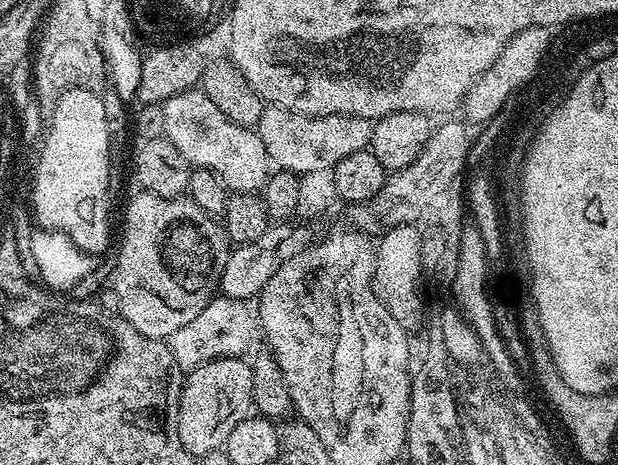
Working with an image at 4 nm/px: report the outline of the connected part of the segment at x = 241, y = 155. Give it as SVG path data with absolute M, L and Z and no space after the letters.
M202 89L177 93L177 97L169 97L161 106L165 113L163 135L177 145L181 157L192 168L209 169L227 186L228 192L262 192L267 184L269 160L258 130L229 121Z

